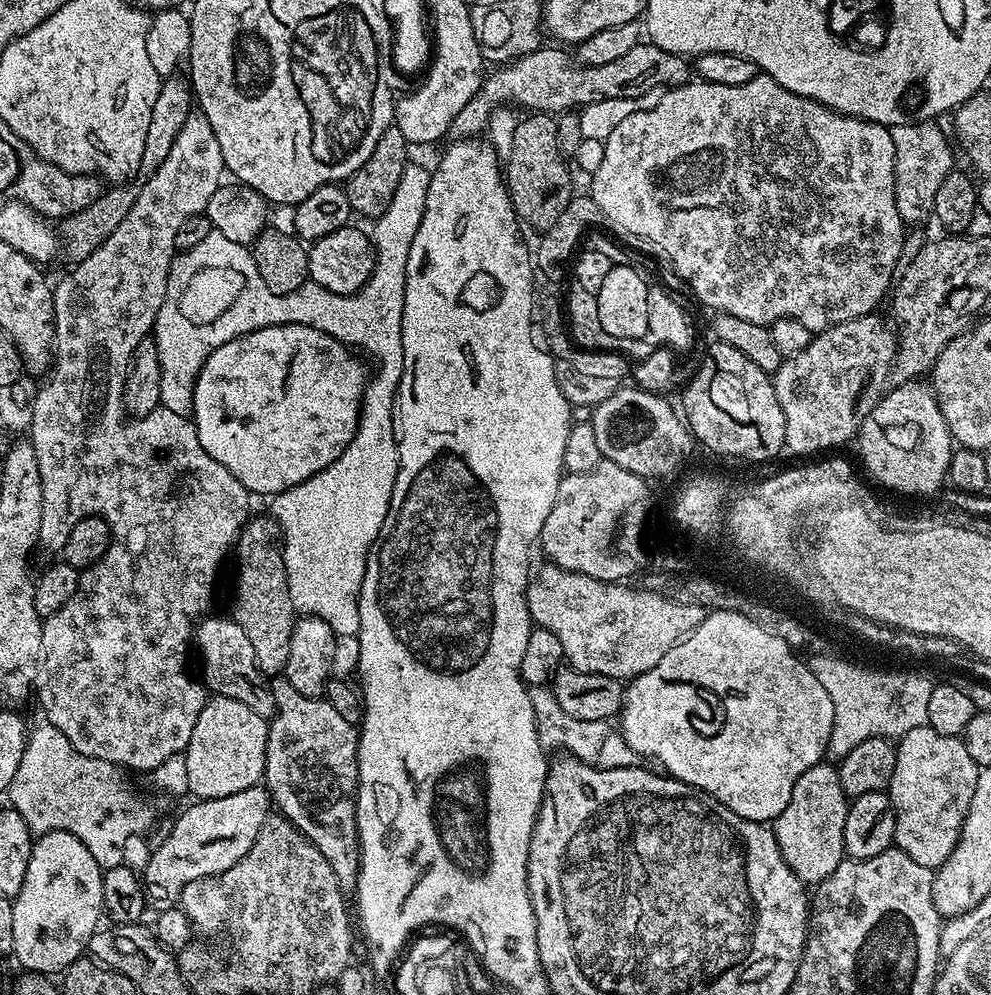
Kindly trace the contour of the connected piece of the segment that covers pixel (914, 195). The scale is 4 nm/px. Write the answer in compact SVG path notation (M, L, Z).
M936 122L893 124L890 131L894 138L894 174L896 175L896 205L905 225L912 226L919 220L932 216L932 203L942 180L953 171L952 148Z

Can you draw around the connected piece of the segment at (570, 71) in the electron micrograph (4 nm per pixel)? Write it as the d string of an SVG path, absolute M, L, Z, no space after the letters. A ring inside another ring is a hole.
M648 42L639 48L629 50L624 57L614 62L605 62L603 66L577 66L568 64L568 56L563 47L542 46L530 54L520 56L503 66L497 67L483 77L480 89L458 110L450 129L456 138L476 138L488 127L493 112L503 109L503 104L517 104L536 114L559 114L575 109L577 106L602 102L606 98L633 98L632 84L641 80L645 89L660 85L675 86L687 81L690 76L690 64L687 59L678 59L673 52L663 52L657 44Z

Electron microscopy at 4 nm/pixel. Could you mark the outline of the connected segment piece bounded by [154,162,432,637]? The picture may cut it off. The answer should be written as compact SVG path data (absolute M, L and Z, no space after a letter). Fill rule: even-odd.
M410 162L406 170L402 170L402 179L398 181L398 190L394 190L394 198L390 200L386 214L375 217L373 224L376 225L370 228L376 250L376 266L369 280L354 294L334 294L311 282L303 284L297 292L285 296L274 294L270 286L262 282L262 274L258 274L258 266L254 266L251 251L245 245L230 242L230 238L212 231L206 234L206 238L202 238L202 242L198 242L198 246L181 251L172 261L164 301L156 315L154 339L158 362L162 366L160 402L166 410L174 410L174 414L179 416L192 415L194 386L208 355L218 350L218 346L226 346L226 342L254 330L279 324L310 326L314 330L330 334L353 350L369 352L380 363L376 372L374 368L368 385L364 388L364 402L360 405L360 425L346 450L330 466L314 473L306 482L276 493L271 501L271 515L280 525L290 602L297 613L322 618L337 637L355 636L360 631L360 583L366 574L368 552L378 538L378 530L382 530L382 522L388 513L394 482L400 469L398 424L394 417L396 391L400 388L404 365L402 306L406 294L406 258L410 258L410 245L414 243L414 234L418 234L418 226L422 226L422 214L426 210L426 194L430 191L431 181L431 171L416 162Z

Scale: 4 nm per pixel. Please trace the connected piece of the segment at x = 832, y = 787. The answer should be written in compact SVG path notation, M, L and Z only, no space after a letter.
M828 762L810 766L794 782L790 802L782 814L778 814L771 825L772 833L780 847L782 858L790 870L805 886L820 884L846 859L844 851L844 831L849 797L844 795L840 785L840 773Z

